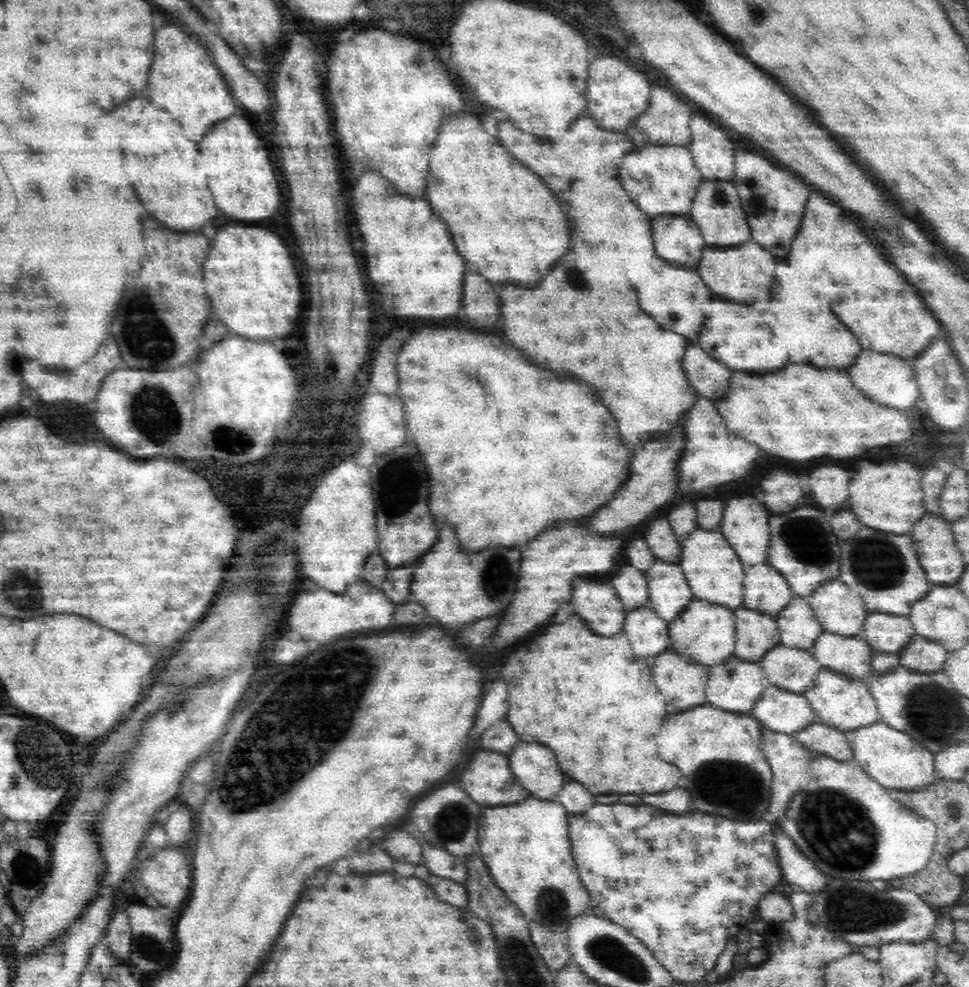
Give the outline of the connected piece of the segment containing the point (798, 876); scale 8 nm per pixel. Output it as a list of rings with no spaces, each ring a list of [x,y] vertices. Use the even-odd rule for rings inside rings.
[[[782,835],[782,838],[777,840],[777,849],[778,854],[782,854],[780,859],[783,878],[796,892],[814,896],[826,888],[829,883],[827,876],[818,872],[818,869],[798,852],[790,838]]]

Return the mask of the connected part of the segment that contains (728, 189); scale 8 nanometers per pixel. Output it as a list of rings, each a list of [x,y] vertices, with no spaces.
[[[705,179],[698,189],[698,196],[690,210],[701,226],[702,235],[708,245],[736,246],[754,240],[754,231],[746,216],[737,186],[732,181]]]

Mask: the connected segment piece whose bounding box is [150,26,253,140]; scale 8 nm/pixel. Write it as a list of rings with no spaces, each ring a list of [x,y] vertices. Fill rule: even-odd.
[[[164,26],[156,32],[154,70],[150,70],[150,98],[158,108],[168,108],[184,126],[184,136],[200,140],[208,130],[228,116],[253,116],[250,109],[230,90],[221,70],[215,65],[210,50],[196,42],[193,34],[184,34],[176,26]]]

